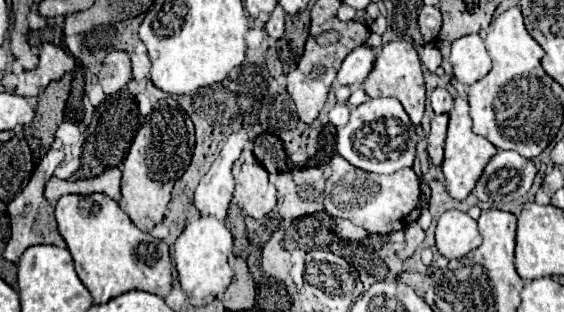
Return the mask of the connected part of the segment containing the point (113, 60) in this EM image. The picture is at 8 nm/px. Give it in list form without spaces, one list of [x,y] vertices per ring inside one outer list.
[[[111,52],[103,60],[101,72],[99,72],[99,84],[103,86],[103,92],[115,94],[119,92],[127,82],[131,80],[131,62],[125,52]]]

